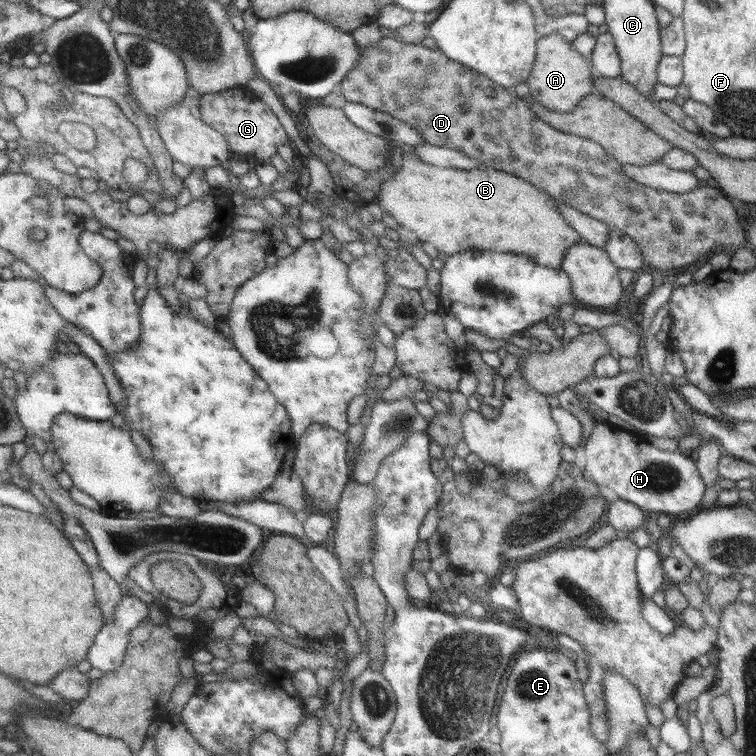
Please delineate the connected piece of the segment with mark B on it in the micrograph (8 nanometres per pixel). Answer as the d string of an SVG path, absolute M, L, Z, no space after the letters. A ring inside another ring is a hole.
M403 152L400 169L385 180L380 192L375 194L375 199L378 200L379 208L392 215L399 226L417 234L415 237L420 242L429 242L439 254L446 256L463 252L467 248L507 250L515 254L525 254L539 266L560 268L565 250L581 239L579 233L561 217L554 197L523 181L517 175L495 170L491 166L453 170L425 164L415 154Z

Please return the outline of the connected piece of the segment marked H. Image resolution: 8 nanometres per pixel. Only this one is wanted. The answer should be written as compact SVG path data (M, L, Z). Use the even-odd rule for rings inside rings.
M608 423L594 425L584 446L584 470L591 482L607 486L617 498L631 502L639 509L670 517L699 507L706 486L697 472L693 454L659 450L639 433L615 428Z

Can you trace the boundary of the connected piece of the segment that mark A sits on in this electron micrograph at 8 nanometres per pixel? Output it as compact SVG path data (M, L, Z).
M559 34L539 37L536 41L535 61L526 84L529 87L526 97L528 101L535 101L543 108L559 113L573 110L583 97L594 90L593 77L589 72L587 60L581 57Z

